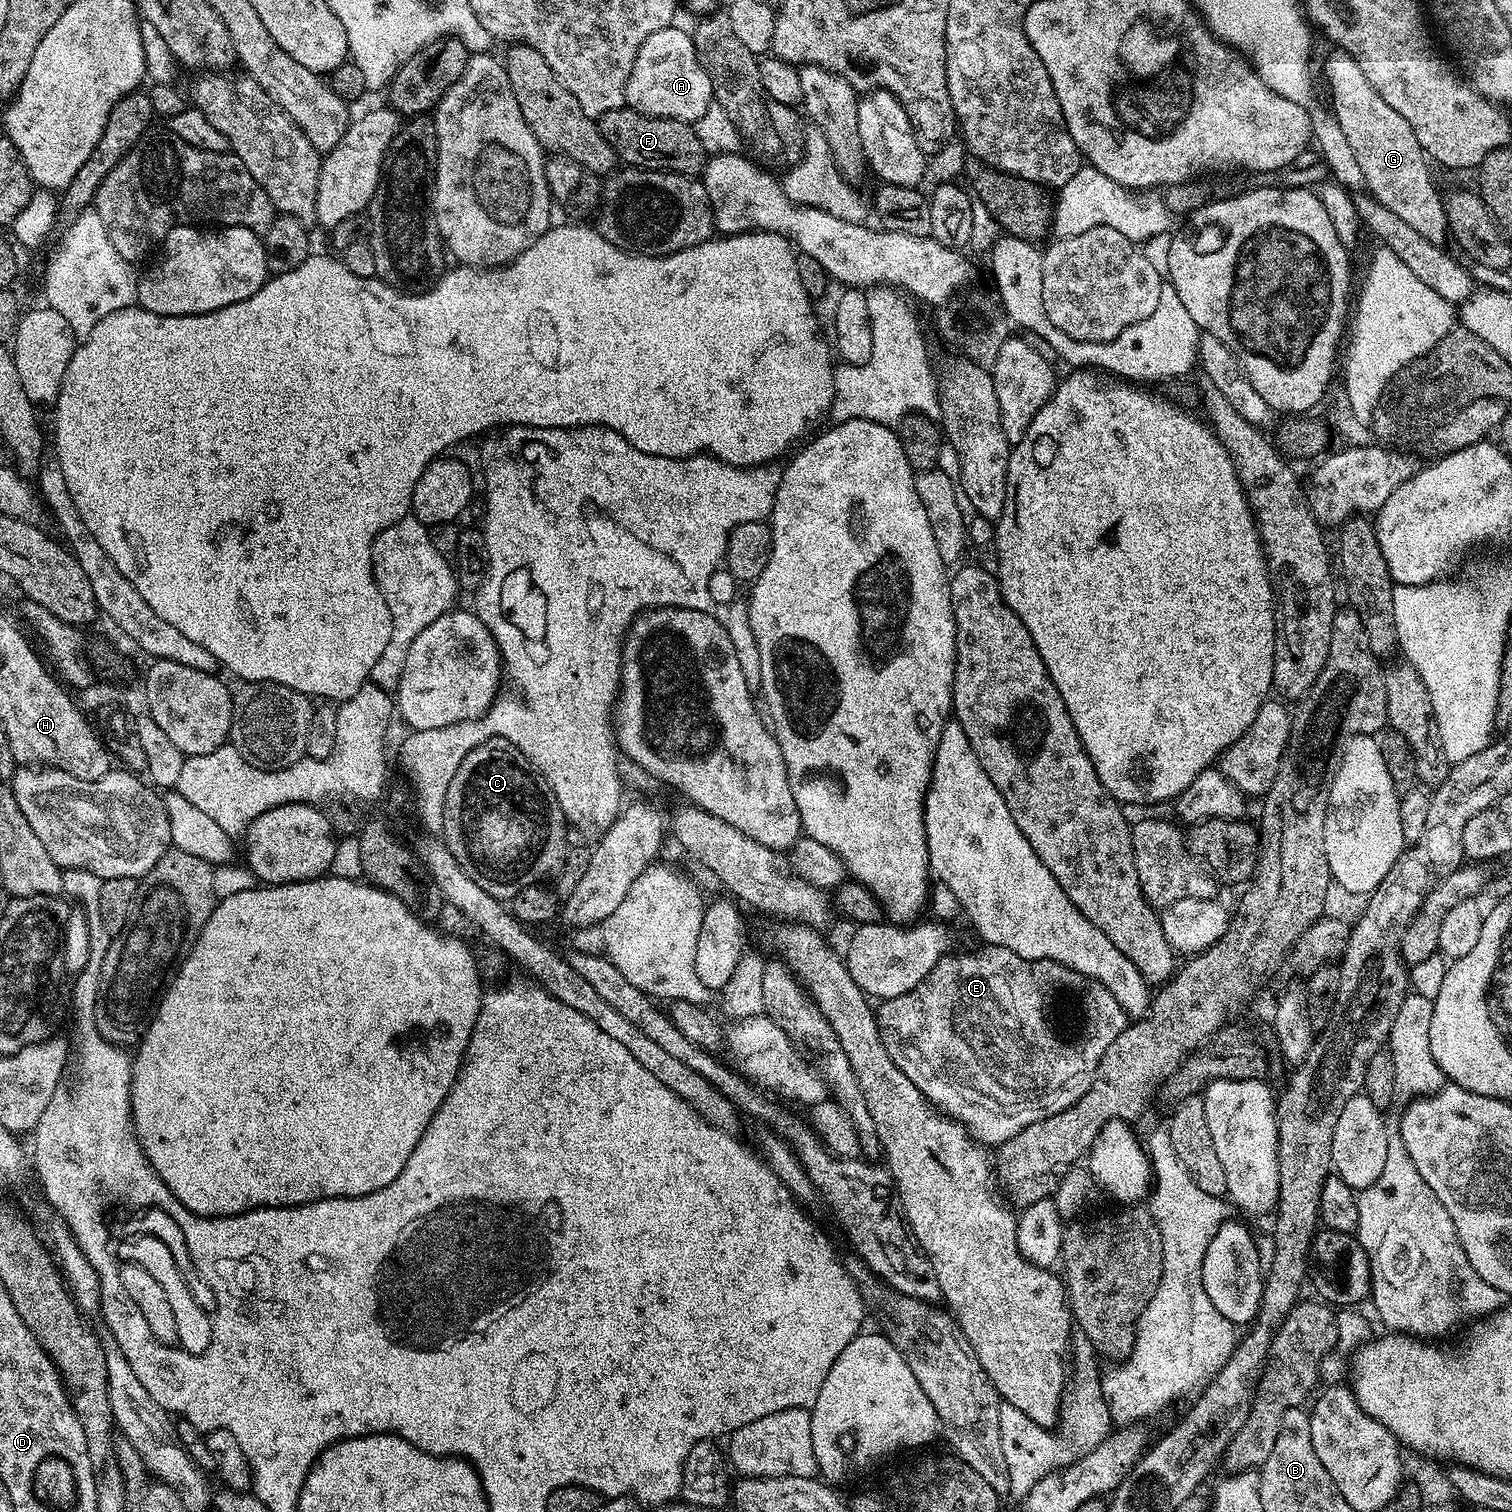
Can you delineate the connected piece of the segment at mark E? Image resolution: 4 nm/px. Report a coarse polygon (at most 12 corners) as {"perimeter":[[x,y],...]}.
{"perimeter":[[991,946],[875,1009],[981,1144],[1086,1094],[1130,1017]]}

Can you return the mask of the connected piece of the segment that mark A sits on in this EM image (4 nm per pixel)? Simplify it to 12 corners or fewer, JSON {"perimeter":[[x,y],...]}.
{"perimeter":[[687,31],[650,34],[624,87],[627,107],[695,122],[712,83]]}

